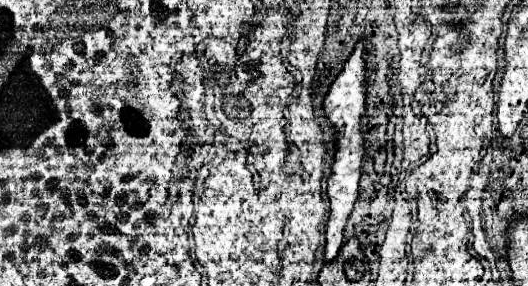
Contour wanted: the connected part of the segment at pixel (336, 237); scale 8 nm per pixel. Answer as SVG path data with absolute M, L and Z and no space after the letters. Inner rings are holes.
M358 41L354 53L350 55L350 59L344 63L342 73L334 79L334 83L330 85L326 97L324 97L324 111L326 117L330 121L330 125L334 127L334 137L336 137L336 155L334 155L334 163L332 163L332 173L328 177L328 197L330 197L330 219L326 223L326 251L324 251L324 259L332 261L344 239L344 225L346 219L358 199L358 181L360 181L360 167L362 167L362 157L364 157L364 139L360 133L360 121L366 113L366 69L364 69L364 41Z

